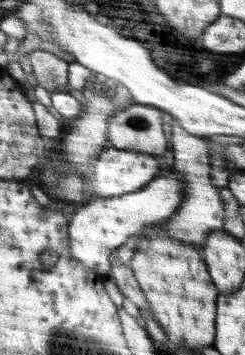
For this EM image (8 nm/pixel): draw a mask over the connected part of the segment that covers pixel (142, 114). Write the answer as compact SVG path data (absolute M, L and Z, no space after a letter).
M143 104L123 108L121 114L111 120L110 141L113 140L113 144L123 150L163 156L169 150L163 113L155 106Z

